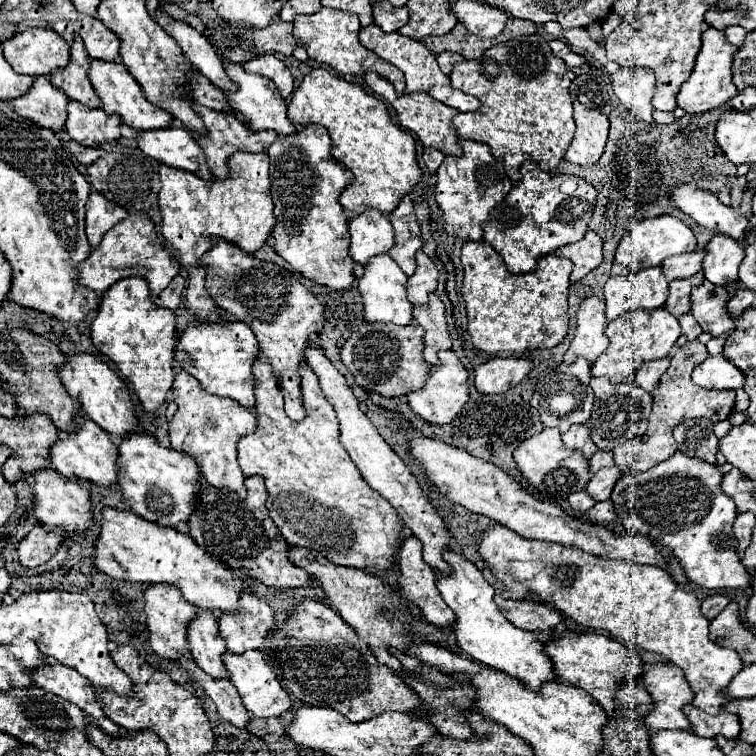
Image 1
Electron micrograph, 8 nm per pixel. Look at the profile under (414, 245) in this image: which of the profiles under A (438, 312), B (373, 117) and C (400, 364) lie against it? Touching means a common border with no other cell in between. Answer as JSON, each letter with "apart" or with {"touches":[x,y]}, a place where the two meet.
{"A":"apart","B":{"touches":[399,202]},"C":"apart"}

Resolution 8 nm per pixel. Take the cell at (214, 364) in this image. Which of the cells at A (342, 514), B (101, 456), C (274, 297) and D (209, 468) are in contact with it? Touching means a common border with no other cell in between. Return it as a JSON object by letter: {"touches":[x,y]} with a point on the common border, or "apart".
{"A":{"touches":[254,382]},"B":"apart","C":{"touches":[253,333]},"D":{"touches":[216,394]}}

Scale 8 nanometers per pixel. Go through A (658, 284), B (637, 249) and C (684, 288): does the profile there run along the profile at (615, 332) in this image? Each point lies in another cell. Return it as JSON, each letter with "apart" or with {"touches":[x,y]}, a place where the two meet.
{"A":{"touches":[635,309]},"B":"apart","C":{"touches":[670,312]}}

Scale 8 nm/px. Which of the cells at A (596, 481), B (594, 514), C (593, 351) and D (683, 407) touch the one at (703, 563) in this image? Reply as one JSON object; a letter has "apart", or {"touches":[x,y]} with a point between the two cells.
{"A":{"touches":[614,485]},"B":{"touches":[614,508]},"C":"apart","D":{"touches":[651,466]}}

